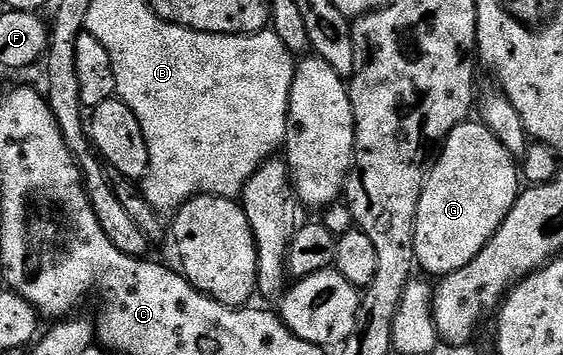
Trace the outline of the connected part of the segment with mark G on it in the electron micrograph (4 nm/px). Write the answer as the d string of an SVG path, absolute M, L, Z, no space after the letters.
M466 121L451 129L451 133L443 140L441 149L441 156L434 167L432 164L425 188L421 190L413 238L416 266L420 270L422 267L426 276L434 277L455 273L463 269L467 261L474 259L483 249L483 245L491 241L491 237L515 205L519 194L519 167L515 157L507 153L503 145L499 145L499 137L495 137L495 133L491 133L491 129L484 127L481 122Z

